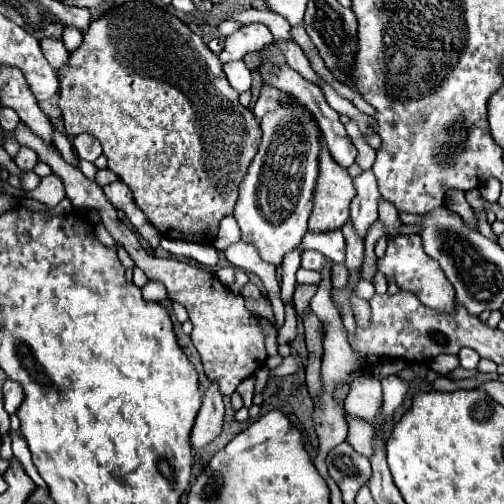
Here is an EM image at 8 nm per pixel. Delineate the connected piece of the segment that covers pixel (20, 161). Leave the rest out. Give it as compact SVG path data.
M21 146L19 154L15 156L15 164L19 166L19 170L33 170L37 164L37 154L31 148Z

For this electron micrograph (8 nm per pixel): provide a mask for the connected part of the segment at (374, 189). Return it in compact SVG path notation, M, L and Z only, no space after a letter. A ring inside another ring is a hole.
M365 170L359 176L355 176L353 186L357 190L357 196L351 202L351 222L357 234L365 238L367 228L377 220L377 206L383 196L379 194L379 186L373 170Z

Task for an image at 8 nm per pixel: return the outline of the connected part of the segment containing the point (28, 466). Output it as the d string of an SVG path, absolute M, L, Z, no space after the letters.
M11 430L9 436L11 436L11 442L13 442L13 454L15 454L15 458L21 462L23 470L27 472L27 476L29 476L37 486L45 486L45 482L43 482L41 476L37 474L37 468L35 468L33 462L31 462L31 452L29 452L29 448L27 448L27 442L21 438L19 432L13 432L13 430Z

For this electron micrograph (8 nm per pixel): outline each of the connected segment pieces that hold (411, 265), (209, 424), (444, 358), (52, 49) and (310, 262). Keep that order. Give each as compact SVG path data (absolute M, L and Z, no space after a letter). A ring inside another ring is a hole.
M395 238L395 240L389 240L385 256L379 258L379 262L377 262L377 272L383 272L387 280L395 280L401 290L415 292L425 306L437 308L439 312L451 312L453 310L453 304L455 304L453 286L449 284L449 280L443 274L443 270L439 268L439 264L423 252L421 238Z
M213 382L203 396L203 406L201 406L195 426L191 430L193 450L203 448L211 440L215 440L221 432L221 426L223 426L223 400L221 400L219 386Z
M439 354L435 360L429 362L429 368L433 368L439 376L445 376L447 372L455 370L459 366L459 358L455 354Z
M45 38L45 40L41 40L41 50L43 50L45 58L49 60L49 64L51 64L51 68L53 68L55 72L59 72L59 70L67 64L69 52L67 52L67 48L63 46L61 40Z
M315 250L303 252L303 258L301 258L301 266L303 266L303 268L317 270L317 272L323 268L325 262L327 262L327 258L325 258L321 252L315 252Z

